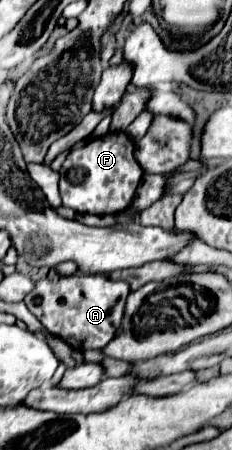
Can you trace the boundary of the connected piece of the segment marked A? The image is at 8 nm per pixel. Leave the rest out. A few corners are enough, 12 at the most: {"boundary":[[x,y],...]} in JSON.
{"boundary":[[107,275],[37,281],[25,305],[73,349],[115,337],[131,287]]}

